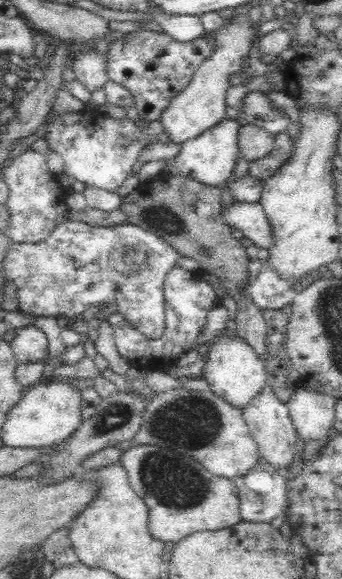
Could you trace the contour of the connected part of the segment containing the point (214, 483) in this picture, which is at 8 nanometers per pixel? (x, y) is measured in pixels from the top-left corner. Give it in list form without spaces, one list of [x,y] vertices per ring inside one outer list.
[[[151,446],[130,447],[123,451],[120,459],[128,471],[132,488],[145,500],[149,508],[149,531],[155,540],[178,544],[195,532],[220,530],[242,521],[239,494],[234,481],[212,474],[196,459],[170,449]]]

